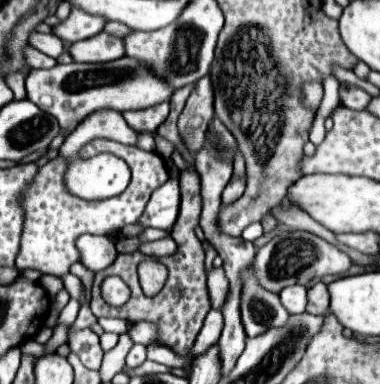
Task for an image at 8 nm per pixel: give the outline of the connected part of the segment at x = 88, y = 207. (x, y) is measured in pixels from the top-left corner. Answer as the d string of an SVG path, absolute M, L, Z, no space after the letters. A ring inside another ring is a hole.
M92 139L80 149L80 157L94 157L96 153L114 153L122 157L130 169L132 169L132 183L128 189L118 195L110 197L104 201L84 201L74 197L64 183L64 173L68 169L68 161L64 157L56 157L48 161L40 173L36 175L36 181L32 183L32 189L28 189L24 197L24 209L26 209L26 223L24 223L24 233L22 233L22 243L20 243L20 253L16 257L16 265L20 271L24 269L34 269L40 271L42 275L66 275L70 273L70 267L80 261L80 251L76 249L76 239L84 233L92 235L102 235L108 237L112 231L122 229L124 225L136 223L152 195L154 189L164 185L168 181L168 167L164 159L156 151L142 151L132 145L122 145L110 139Z

